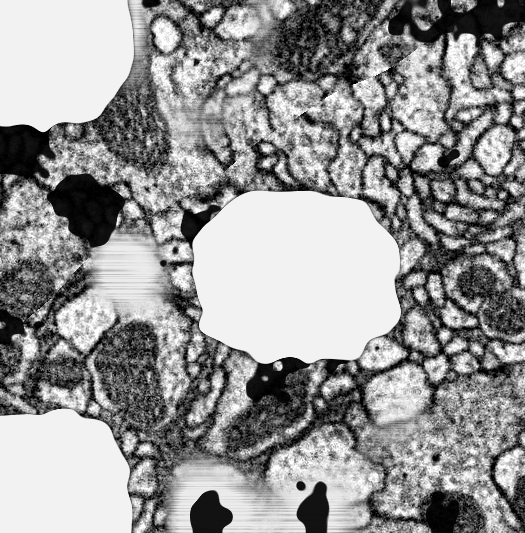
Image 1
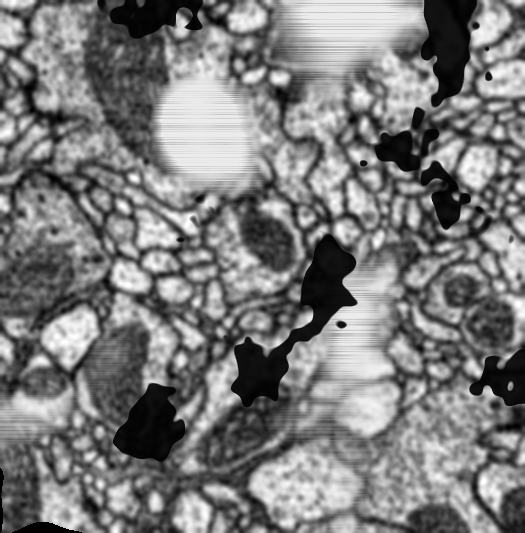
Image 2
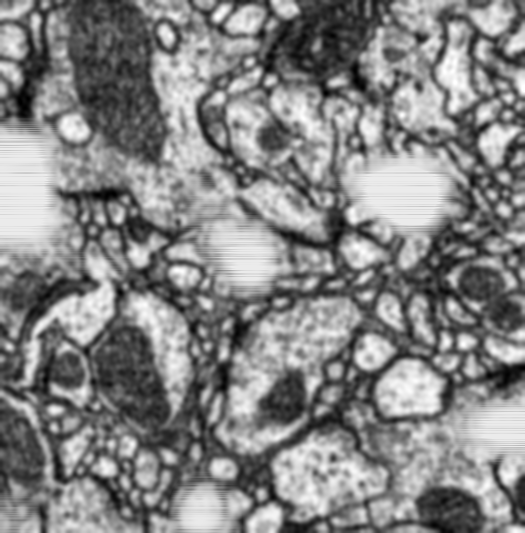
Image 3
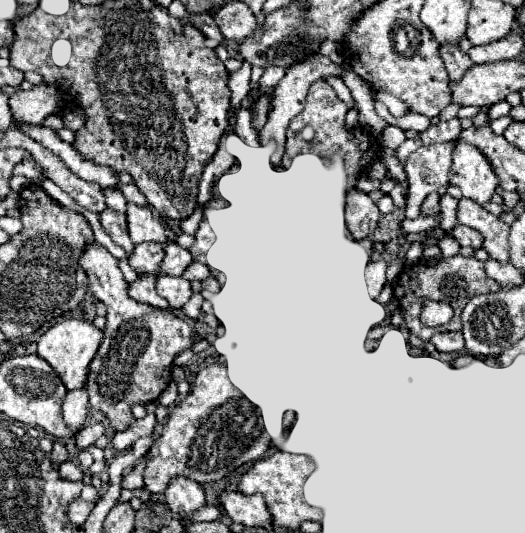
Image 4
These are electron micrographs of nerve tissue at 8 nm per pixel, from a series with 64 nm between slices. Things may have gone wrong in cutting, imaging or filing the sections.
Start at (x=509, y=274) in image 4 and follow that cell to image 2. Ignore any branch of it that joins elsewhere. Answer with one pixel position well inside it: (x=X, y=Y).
(x=488, y=262)

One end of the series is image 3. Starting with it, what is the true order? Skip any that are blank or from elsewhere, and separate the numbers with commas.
3, 1, 2, 4

